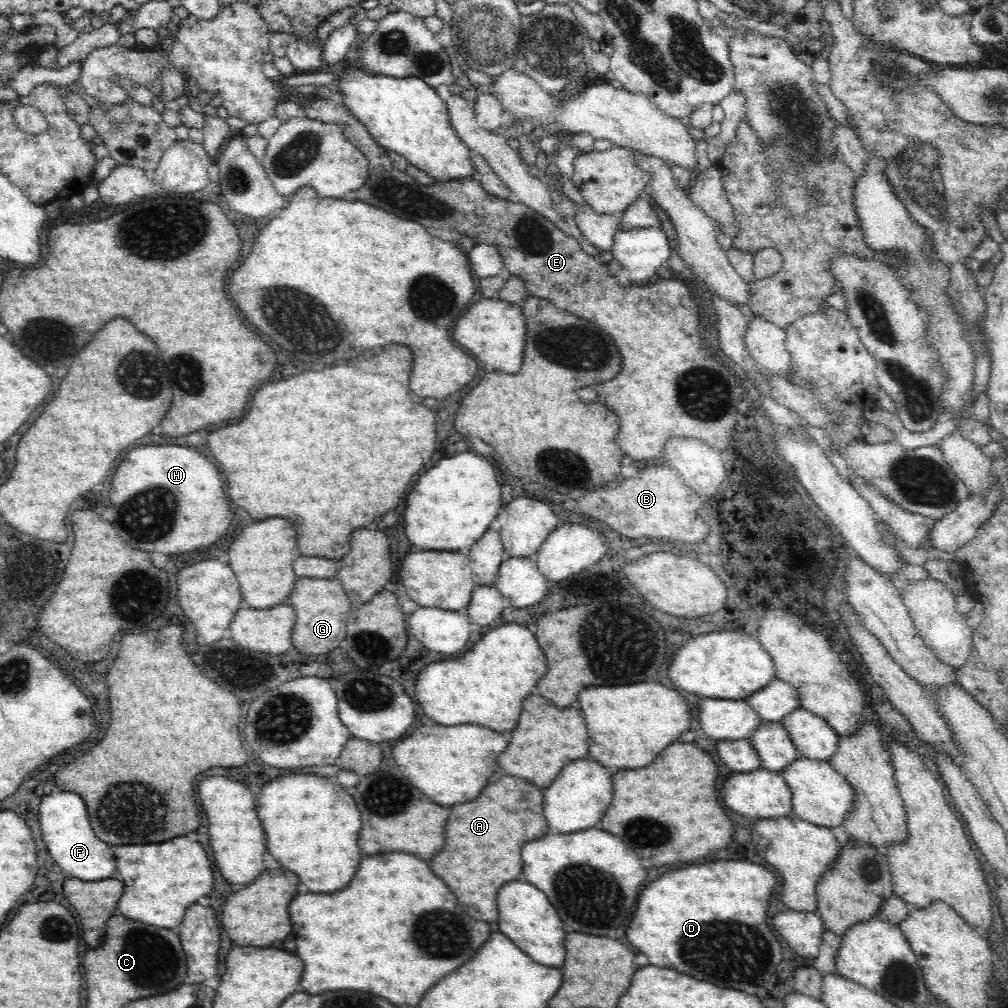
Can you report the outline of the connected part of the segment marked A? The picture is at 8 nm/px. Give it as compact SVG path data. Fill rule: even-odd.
M496 772L474 802L458 804L450 810L446 820L446 846L442 846L442 854L430 860L430 870L454 890L470 916L484 922L496 922L498 888L522 872L520 848L526 842L544 836L546 826L542 790L522 778Z

